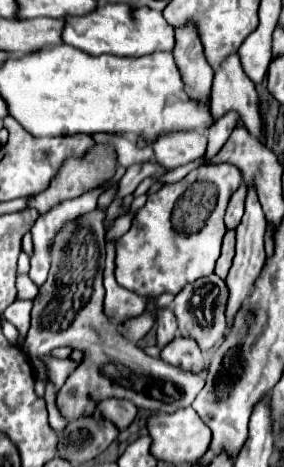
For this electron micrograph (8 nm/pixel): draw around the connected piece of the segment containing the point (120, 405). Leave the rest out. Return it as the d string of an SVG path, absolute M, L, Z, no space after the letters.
M107 398L107 400L101 400L97 404L97 410L101 412L101 416L105 416L113 424L117 424L119 430L127 428L133 422L135 414L137 414L137 408L131 402L123 400L123 398Z

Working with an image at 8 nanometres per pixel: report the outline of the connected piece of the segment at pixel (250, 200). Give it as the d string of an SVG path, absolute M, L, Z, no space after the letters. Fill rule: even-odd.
M249 186L249 192L247 192L247 200L245 200L245 216L241 220L241 224L237 226L237 254L233 258L233 266L229 270L229 276L227 276L227 288L229 288L229 304L227 304L227 318L229 318L229 324L235 316L235 312L241 308L241 304L247 300L247 296L251 294L251 288L255 284L255 278L259 276L261 268L263 268L263 262L265 262L265 250L263 250L263 234L265 234L265 226L267 226L267 220L263 216L263 210L259 206L259 200L257 200L257 194L255 194L255 188Z

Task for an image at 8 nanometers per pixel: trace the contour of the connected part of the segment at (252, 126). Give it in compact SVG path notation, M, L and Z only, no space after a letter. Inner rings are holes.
M237 54L229 56L219 70L215 70L213 92L211 92L211 114L219 120L229 110L239 112L245 128L259 138L263 134L263 118L259 112L259 96L255 84L243 74Z

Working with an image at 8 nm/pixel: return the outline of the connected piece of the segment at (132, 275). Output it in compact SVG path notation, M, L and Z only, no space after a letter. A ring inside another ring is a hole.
M233 164L201 166L189 172L183 180L163 186L159 192L149 194L147 204L135 212L131 228L115 242L115 280L139 294L139 296L159 296L163 292L179 294L183 286L195 282L197 278L209 276L215 268L215 262L221 252L221 240L227 232L223 224L223 214L231 194L239 188L243 176Z

